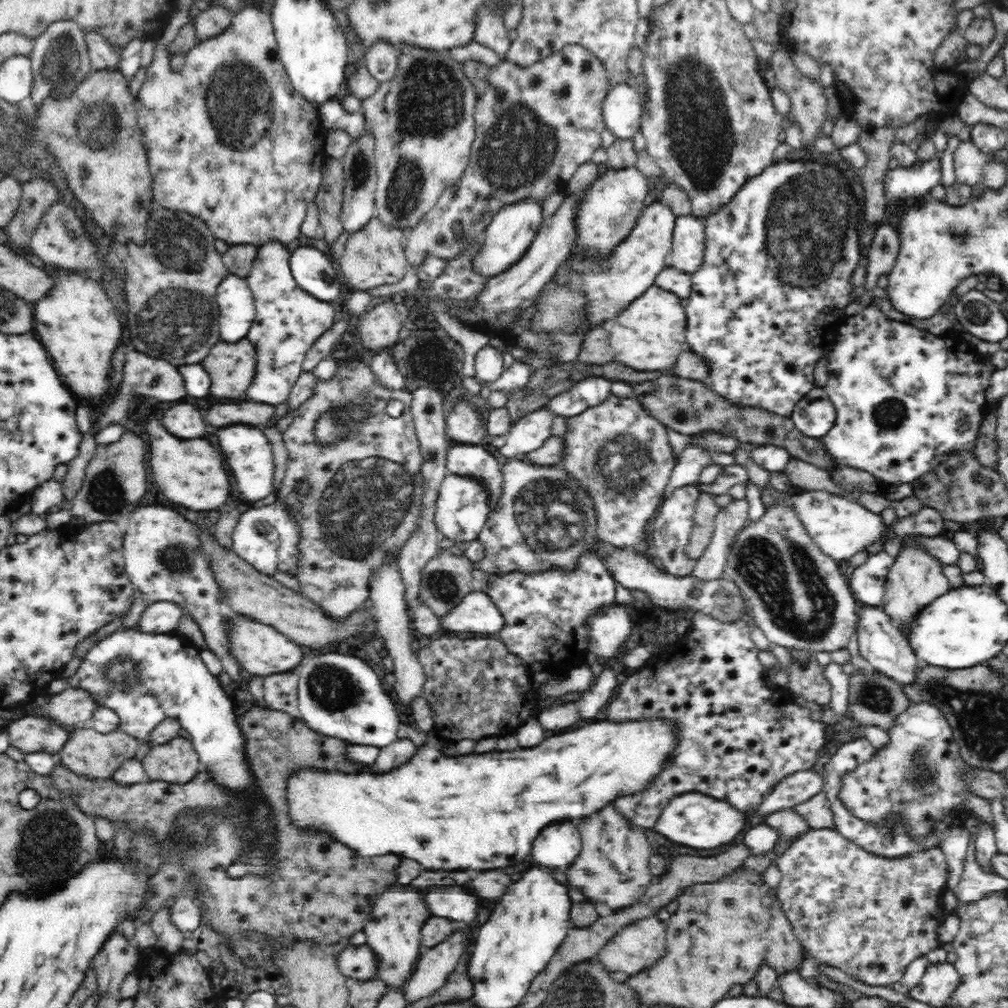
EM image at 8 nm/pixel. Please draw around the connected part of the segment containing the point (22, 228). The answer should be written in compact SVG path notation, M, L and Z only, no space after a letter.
M33 178L22 185L24 192L16 216L7 224L8 240L14 248L26 248L45 211L58 203L58 190L49 179Z

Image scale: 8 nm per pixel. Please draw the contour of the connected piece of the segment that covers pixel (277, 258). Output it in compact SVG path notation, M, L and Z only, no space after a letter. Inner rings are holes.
M264 242L258 246L246 278L255 304L255 319L247 337L256 347L257 365L244 399L274 406L286 403L302 372L305 354L332 328L339 316L335 304L319 301L302 290L292 274L290 255L286 243Z

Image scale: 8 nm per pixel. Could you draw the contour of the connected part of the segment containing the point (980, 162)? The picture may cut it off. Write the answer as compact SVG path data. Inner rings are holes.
M962 141L953 152L955 181L970 187L982 181L988 155L971 141Z

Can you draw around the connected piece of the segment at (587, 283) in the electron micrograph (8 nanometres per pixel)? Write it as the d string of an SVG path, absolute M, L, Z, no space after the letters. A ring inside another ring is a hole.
M651 203L644 207L634 228L624 238L624 246L604 262L608 270L604 270L604 266L592 266L592 262L580 262L580 266L576 266L576 270L584 270L584 290L588 290L587 322L592 322L592 330L609 326L614 318L618 318L620 310L626 310L632 300L640 298L640 294L655 284L657 274L668 265L676 217L664 203Z

